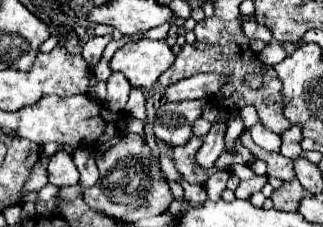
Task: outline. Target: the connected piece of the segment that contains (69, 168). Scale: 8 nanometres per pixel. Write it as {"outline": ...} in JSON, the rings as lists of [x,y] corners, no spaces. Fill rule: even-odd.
{"outline":[[[58,150],[48,164],[48,182],[54,186],[78,184],[78,170],[72,156],[66,150]]]}

